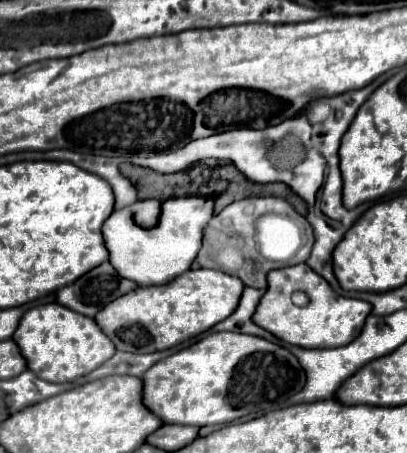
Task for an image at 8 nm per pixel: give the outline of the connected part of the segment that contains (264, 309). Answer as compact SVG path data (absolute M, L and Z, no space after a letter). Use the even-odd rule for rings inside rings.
M296 264L272 270L268 274L268 288L254 312L254 322L272 332L276 338L294 346L344 346L346 342L350 342L350 338L358 336L358 330L362 330L370 310L372 306L364 300L344 298L336 294L330 284L308 264ZM294 290L306 290L310 304L304 308L294 306L290 302L290 294Z

